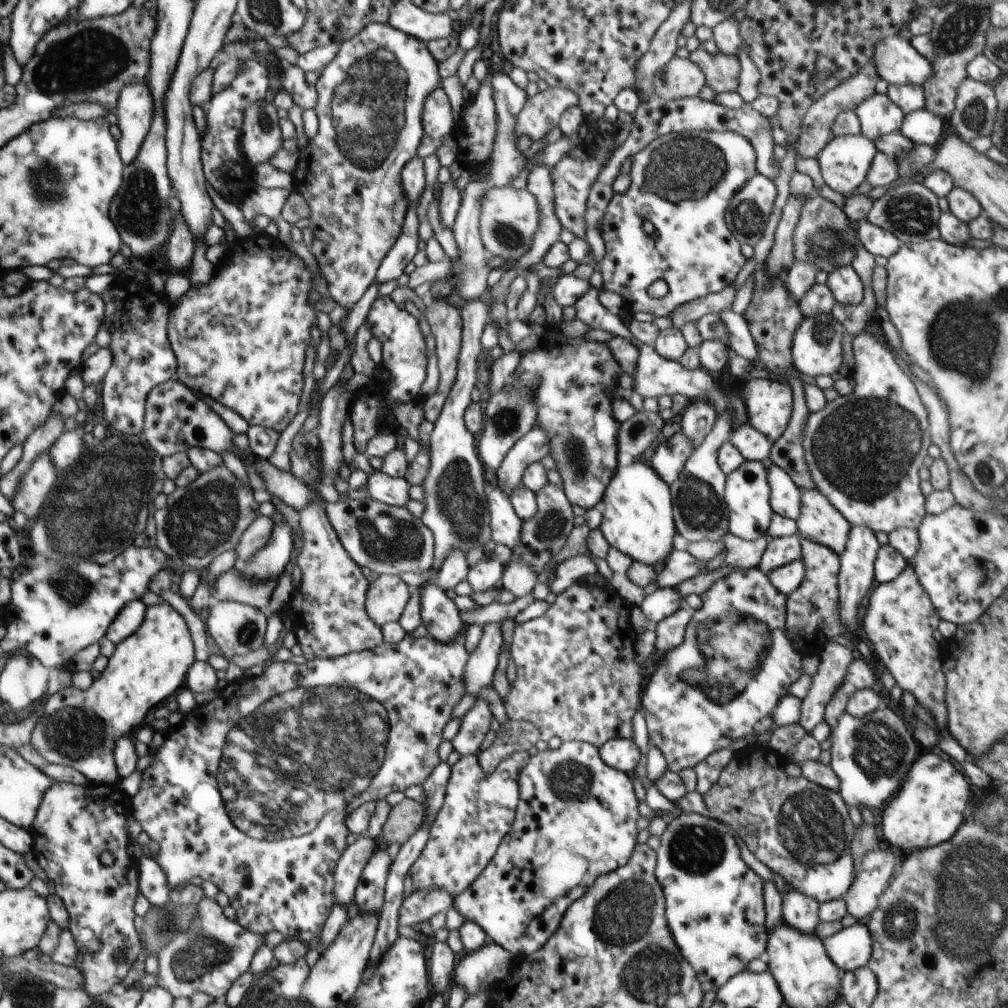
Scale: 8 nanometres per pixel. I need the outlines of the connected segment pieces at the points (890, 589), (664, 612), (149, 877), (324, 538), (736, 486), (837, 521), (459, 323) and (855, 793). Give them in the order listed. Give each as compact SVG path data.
M909 563L894 580L880 583L871 590L866 615L861 620L874 652L895 678L896 684L903 691L911 692L918 703L932 712L938 726L943 728L947 724L943 651L932 635L940 621L938 611Z
M660 587L645 596L639 608L651 623L658 624L680 609L682 599L683 596L674 587Z
M140 856L139 866L140 892L152 905L162 906L173 896L168 884L168 877L153 857Z
M311 486L309 487L317 494L317 500L307 503L299 514L299 526L303 532L303 547L297 556L296 562L302 572L302 578L287 604L287 611L290 616L289 625L295 633L303 655L308 661L315 658L335 659L350 653L370 650L382 644L385 640L383 639L381 627L368 616L365 609L369 583L364 577L361 567L346 552L334 527L330 524L323 506L325 501Z
M744 461L740 468L727 475L725 503L729 508L729 531L745 541L753 541L767 535L772 515L770 504L771 486L767 468L761 461Z
M816 489L803 490L798 534L812 542L827 546L840 556L846 548L851 524Z
M442 297L436 299L432 302L432 304L430 304L430 306L426 307L425 318L428 320L431 326L431 332L434 334L436 340L435 351L439 366L439 385L437 393L426 398L422 407L423 412L425 413L424 418L434 423L441 413L443 404L447 399L447 394L451 391L451 388L455 383L457 364L461 351L463 318L461 317L461 310L457 306L450 304Z
M889 706L884 710L876 709L862 718L853 717L844 712L838 724L831 729L830 740L832 759L829 765L836 776L839 776L842 798L848 806L856 806L858 809L868 808L872 812L880 810L899 791L907 777L907 771L911 769L919 756L918 742L913 736L912 729L894 706Z

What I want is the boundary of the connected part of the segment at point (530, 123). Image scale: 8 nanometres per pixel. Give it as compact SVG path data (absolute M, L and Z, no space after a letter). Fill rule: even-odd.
M550 87L542 92L539 91L536 95L529 97L517 116L515 126L517 140L524 135L530 136L532 142L544 139L550 130L559 126L563 112L575 106L579 106L579 96L573 90Z

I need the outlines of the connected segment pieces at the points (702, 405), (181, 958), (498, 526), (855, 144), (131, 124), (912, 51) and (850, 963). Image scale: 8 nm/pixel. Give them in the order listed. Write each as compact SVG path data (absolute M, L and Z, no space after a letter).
M690 401L687 405L680 424L684 436L694 447L699 447L714 428L717 415L716 409L708 401Z
M204 896L197 907L199 908L199 914L191 927L175 935L158 954L157 984L170 992L174 999L180 996L186 996L186 998L190 999L192 995L204 993L209 994L216 1000L222 1000L226 998L227 992L234 984L234 981L250 970L251 963L259 948L265 944L264 937L266 934L261 935L260 933L249 931L239 922L229 920L222 913L223 908L216 903L216 899Z
M486 482L485 493L490 511L491 539L515 549L520 544L523 520L516 514L509 494Z
M838 135L819 152L822 178L828 188L845 197L867 180L877 146L864 135Z
M146 82L123 88L115 114L120 129L119 155L125 165L134 163L151 130L155 103Z
M888 36L875 46L872 61L877 73L890 85L918 85L933 75L931 62L906 37Z
M859 922L822 940L829 959L841 972L866 967L873 953L873 940L867 925Z

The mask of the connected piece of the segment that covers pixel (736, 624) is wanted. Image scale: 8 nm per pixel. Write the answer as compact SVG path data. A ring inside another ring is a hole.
M758 567L753 569L736 569L729 575L717 580L713 585L701 596L703 601L702 607L696 610L691 616L687 629L685 630L684 642L673 648L667 655L660 659L660 664L656 673L648 679L644 685L641 696L642 711L645 714L649 742L656 745L664 758L667 760L667 768L675 773L680 772L684 768L694 768L699 762L708 758L709 754L720 749L725 749L737 738L748 736L748 734L762 734L768 730L775 728L776 724L772 718L772 709L777 702L787 694L788 687L800 678L802 656L793 647L791 640L785 633L785 620L787 617L787 596L780 592L770 582L768 575L765 575Z

